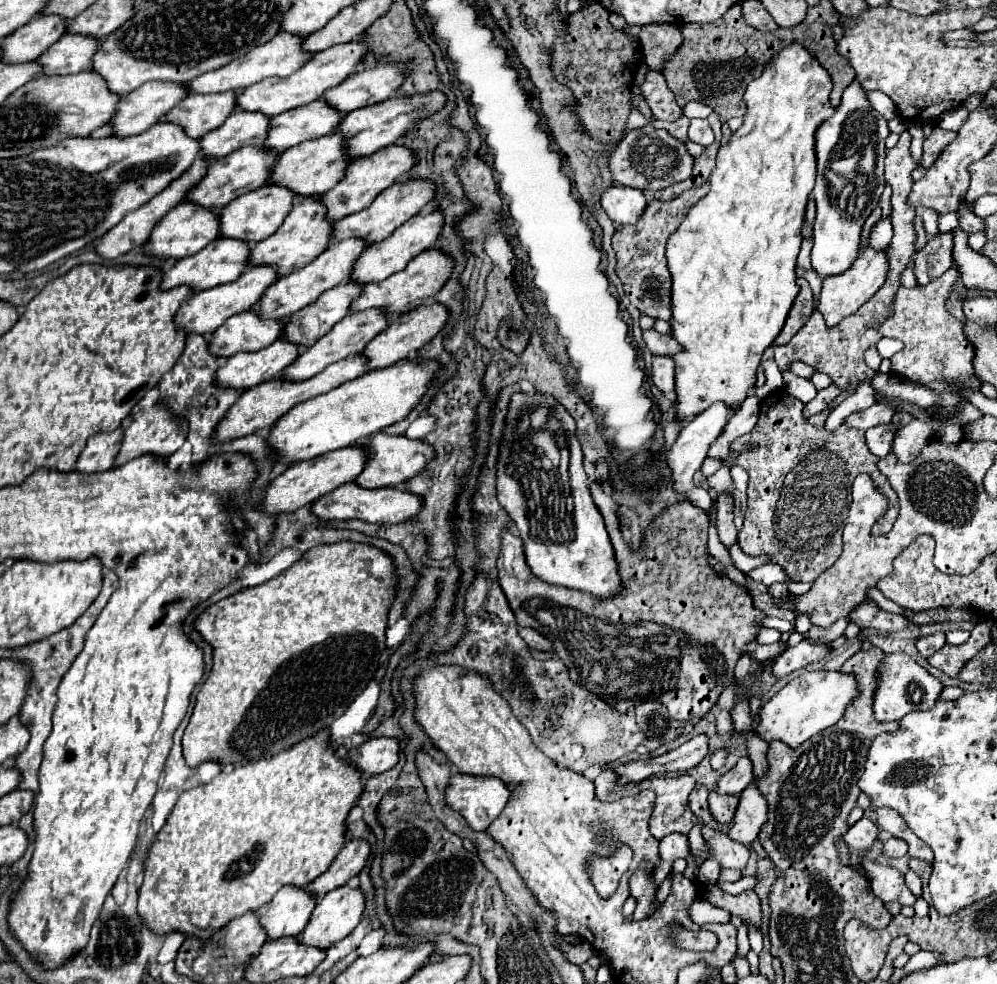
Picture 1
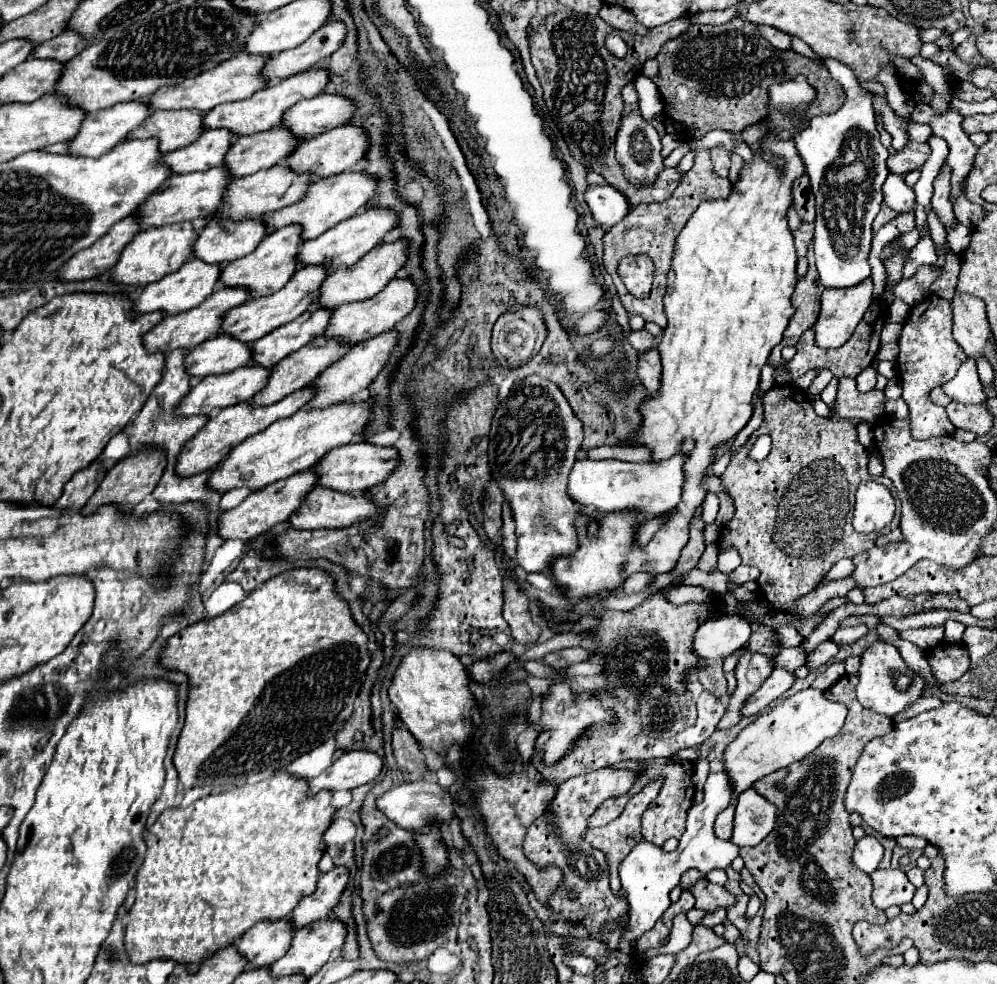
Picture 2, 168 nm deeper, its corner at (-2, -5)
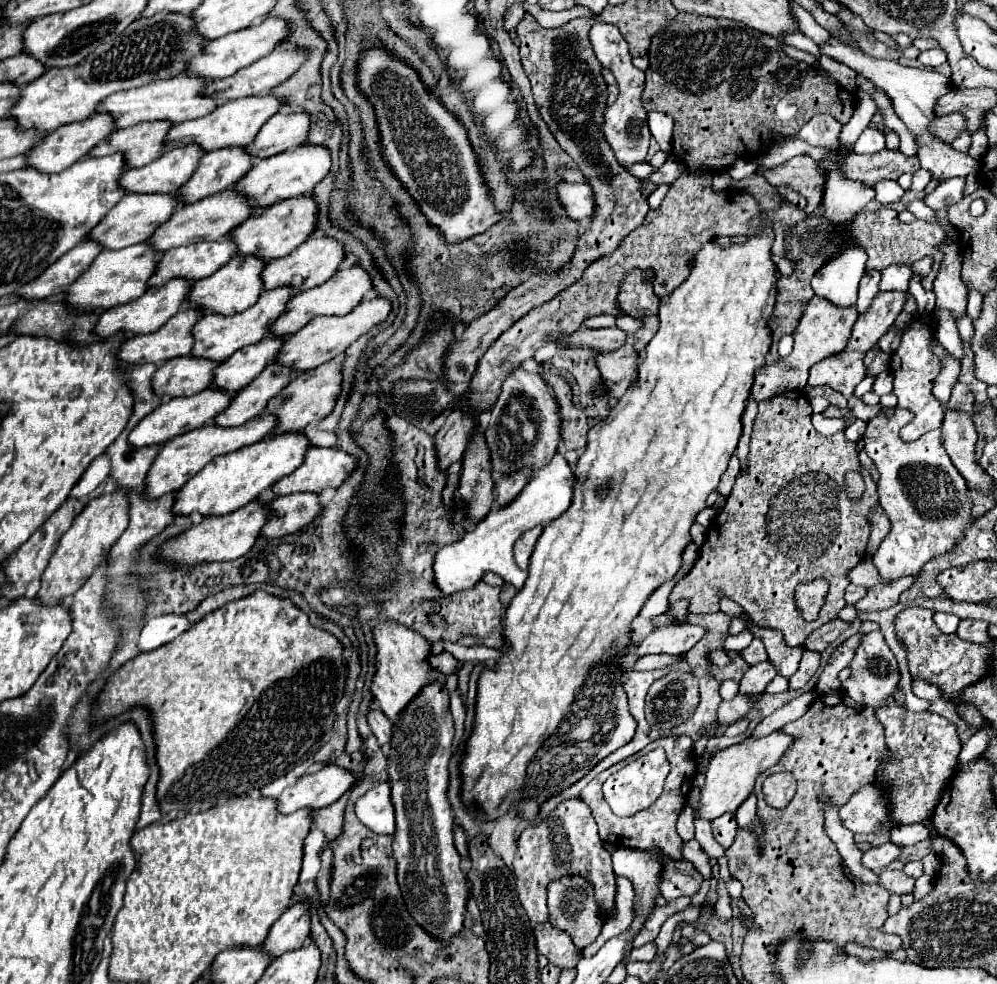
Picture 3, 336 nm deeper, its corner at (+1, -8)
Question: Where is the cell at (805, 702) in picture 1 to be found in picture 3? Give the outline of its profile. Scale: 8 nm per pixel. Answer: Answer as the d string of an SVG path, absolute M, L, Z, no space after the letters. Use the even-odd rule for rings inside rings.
M775 730L763 738L755 738L755 736L747 736L745 740L719 750L705 772L705 786L701 788L701 806L699 806L699 816L705 820L715 820L717 816L725 814L725 812L735 812L739 808L739 804L753 792L753 784L757 780L757 776L761 772L765 772L767 768L775 766L783 754L795 744L797 738L793 738L791 734L787 734L785 730Z

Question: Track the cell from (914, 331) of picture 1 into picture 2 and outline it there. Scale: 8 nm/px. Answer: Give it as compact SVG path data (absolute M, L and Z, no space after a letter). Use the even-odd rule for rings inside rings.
M930 295L916 307L912 307L910 317L906 319L900 339L900 353L896 359L898 377L902 383L902 399L909 408L910 428L912 437L925 440L931 437L951 435L955 427L950 422L945 408L933 404L928 395L934 387L952 379L966 359L962 347L952 337L952 311L950 303L942 297Z

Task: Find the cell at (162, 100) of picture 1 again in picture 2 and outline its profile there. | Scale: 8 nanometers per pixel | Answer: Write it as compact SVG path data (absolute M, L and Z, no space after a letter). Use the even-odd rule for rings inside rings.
M128 101L128 103L116 103L110 109L104 111L94 111L88 113L84 117L84 123L80 127L80 131L76 133L74 139L68 141L68 153L78 155L78 157L100 157L104 153L108 153L112 147L116 147L120 141L126 139L126 135L138 127L140 123L144 123L144 119L150 115L150 107L146 103L140 101Z

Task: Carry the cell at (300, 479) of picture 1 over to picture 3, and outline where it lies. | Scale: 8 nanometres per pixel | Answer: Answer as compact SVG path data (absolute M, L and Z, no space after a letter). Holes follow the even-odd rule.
M253 500L249 502L249 506L241 506L231 514L207 516L199 526L189 528L185 534L169 540L163 546L161 558L171 562L181 562L181 564L197 564L197 562L209 562L209 560L225 562L233 558L241 558L253 548L255 540L261 536L261 530L271 520L271 516L273 516L273 510L261 500Z

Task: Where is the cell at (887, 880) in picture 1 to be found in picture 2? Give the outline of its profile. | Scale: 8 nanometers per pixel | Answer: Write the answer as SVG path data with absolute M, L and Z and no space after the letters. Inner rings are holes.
M876 869L874 873L870 873L870 877L874 883L872 899L878 909L912 901L916 887L908 881L902 869Z

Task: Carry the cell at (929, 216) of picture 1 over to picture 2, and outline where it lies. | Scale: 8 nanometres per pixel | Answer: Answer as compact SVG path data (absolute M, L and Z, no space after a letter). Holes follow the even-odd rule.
M888 175L882 193L884 193L884 203L896 209L898 213L914 209L914 201L916 201L914 191L904 183L902 175Z

